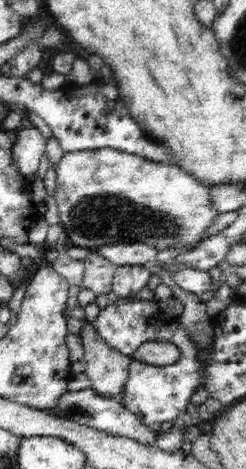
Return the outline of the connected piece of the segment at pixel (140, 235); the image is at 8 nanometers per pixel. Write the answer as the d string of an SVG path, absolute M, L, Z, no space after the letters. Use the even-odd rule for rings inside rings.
M105 148L64 153L56 167L54 198L60 223L64 226L69 244L73 246L92 251L100 245L146 243L164 251L195 245L201 240L203 231L213 225L220 213L213 208L209 188L171 163L149 161L141 156Z

